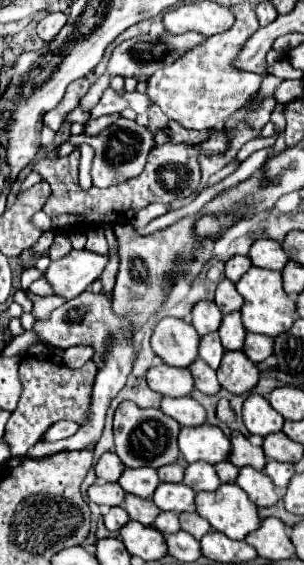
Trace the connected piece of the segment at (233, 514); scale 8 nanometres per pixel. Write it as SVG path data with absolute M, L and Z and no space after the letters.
M223 483L215 491L197 493L195 503L197 513L229 539L245 539L247 533L261 527L257 507L245 497L245 491L237 483Z

